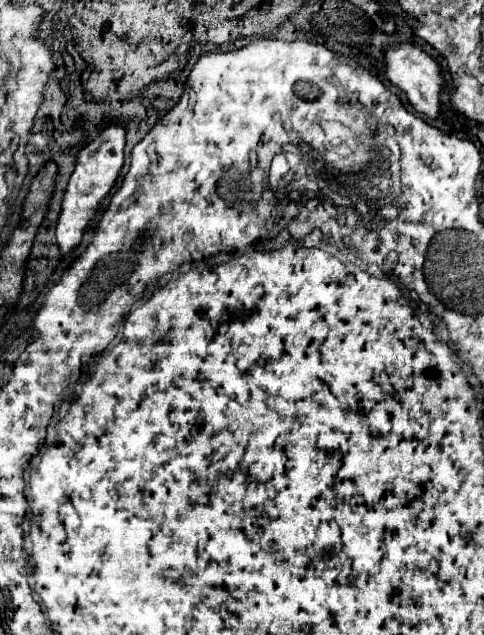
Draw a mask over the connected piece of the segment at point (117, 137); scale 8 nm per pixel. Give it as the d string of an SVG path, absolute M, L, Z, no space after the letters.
M111 123L107 125L89 145L85 145L77 153L77 165L73 175L69 177L67 189L63 193L63 203L61 203L61 213L57 221L57 243L61 247L61 253L67 255L75 245L81 243L81 235L89 221L93 219L95 211L99 209L99 203L103 197L113 189L121 167L123 167L123 149L125 149L125 127L121 123Z

